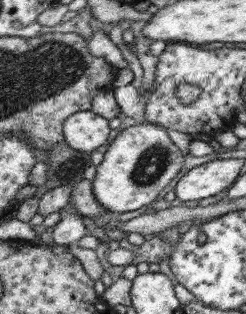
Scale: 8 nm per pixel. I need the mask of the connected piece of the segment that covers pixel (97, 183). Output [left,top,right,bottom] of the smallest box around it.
[91,122,182,215]

